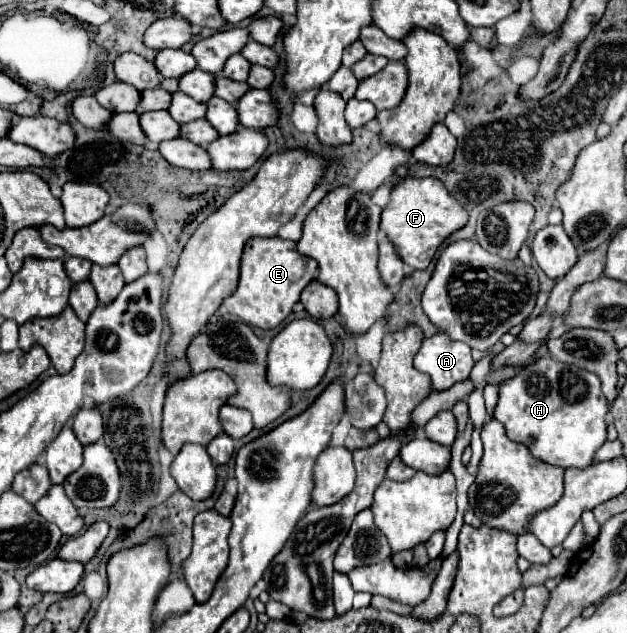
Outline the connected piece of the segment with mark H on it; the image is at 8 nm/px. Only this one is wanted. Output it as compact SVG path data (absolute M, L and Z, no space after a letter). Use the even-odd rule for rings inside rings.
M542 357L500 385L494 417L506 427L508 437L526 445L538 461L564 469L586 469L606 441L606 411L608 401L600 391L598 375L552 357Z

